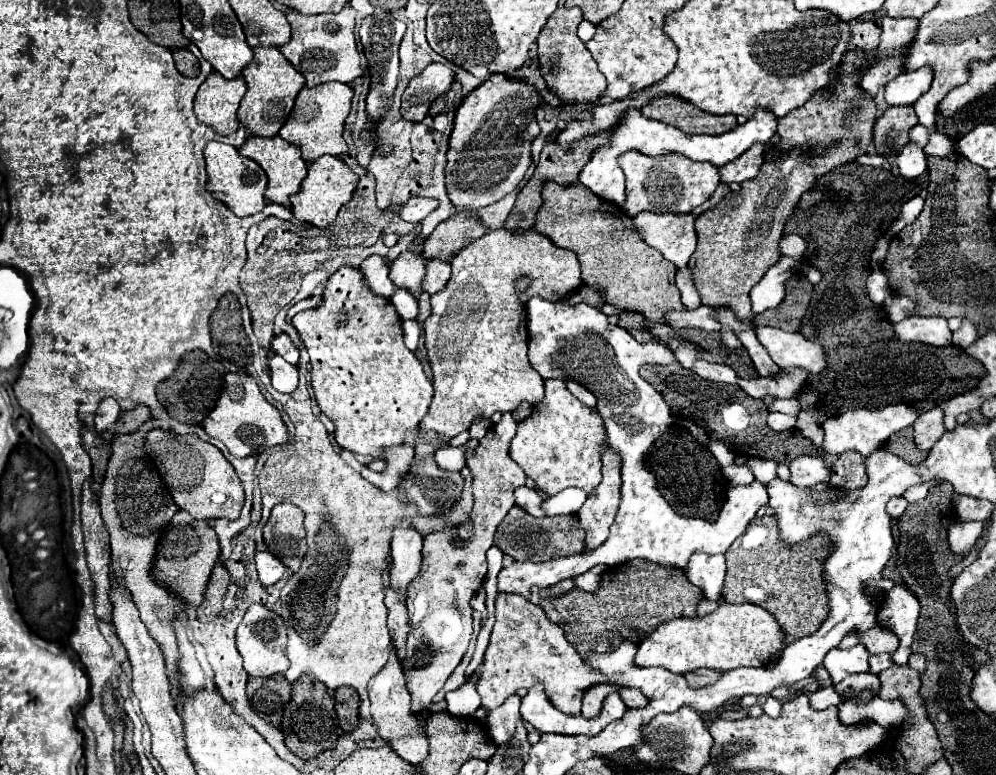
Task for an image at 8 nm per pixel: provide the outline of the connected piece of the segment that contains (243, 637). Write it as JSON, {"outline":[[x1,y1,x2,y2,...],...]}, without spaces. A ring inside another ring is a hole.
{"outline":[[251,605,237,627,237,649,243,657,243,667,251,677,271,677,275,673,285,673,289,669,289,659,285,655,287,627,283,619,269,611,265,605]]}

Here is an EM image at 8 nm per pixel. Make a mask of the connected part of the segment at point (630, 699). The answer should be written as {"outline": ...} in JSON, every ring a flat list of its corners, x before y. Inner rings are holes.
{"outline":[[621,687,619,689,619,695,621,695,621,699,625,701,627,707,645,707,649,703,647,697,641,691,631,689,631,687]]}

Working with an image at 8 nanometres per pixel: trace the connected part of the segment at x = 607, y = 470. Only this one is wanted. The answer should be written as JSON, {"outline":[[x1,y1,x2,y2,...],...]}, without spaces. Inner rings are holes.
{"outline":[[607,447,603,453,603,481,595,487,593,495,577,511,579,523,587,533,587,549,593,549,597,543,603,543,609,535,609,527,615,519,619,507,619,487,621,487,621,457]]}

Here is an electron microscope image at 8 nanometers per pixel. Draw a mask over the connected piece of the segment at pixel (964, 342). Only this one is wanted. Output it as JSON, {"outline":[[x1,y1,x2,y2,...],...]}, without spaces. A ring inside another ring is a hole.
{"outline":[[965,317,963,323,961,323,961,327,957,331,953,331,953,345,957,345,957,347,969,347,977,337,979,337,977,323]]}

